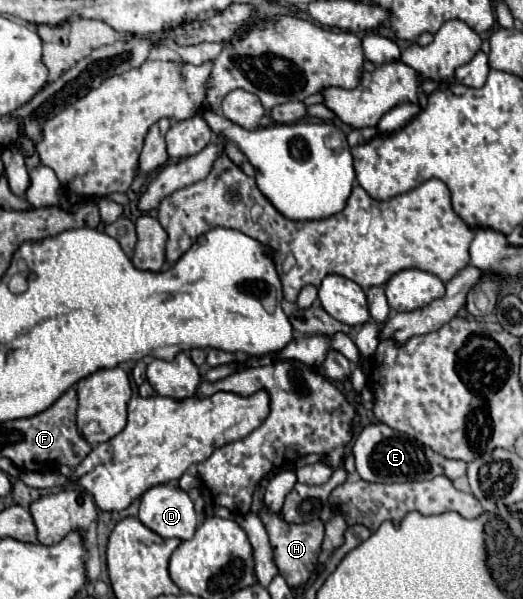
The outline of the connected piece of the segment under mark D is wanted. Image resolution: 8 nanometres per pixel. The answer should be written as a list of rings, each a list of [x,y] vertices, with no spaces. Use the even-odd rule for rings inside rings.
[[[154,485],[142,495],[138,519],[160,537],[192,539],[198,527],[194,503],[178,485]]]

